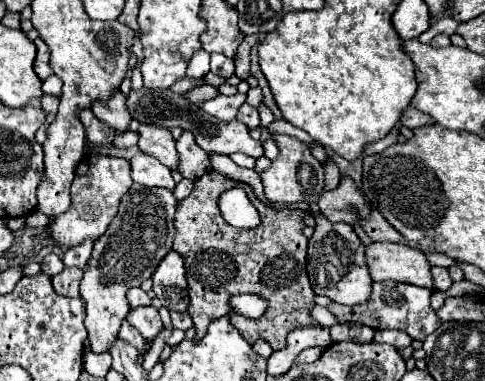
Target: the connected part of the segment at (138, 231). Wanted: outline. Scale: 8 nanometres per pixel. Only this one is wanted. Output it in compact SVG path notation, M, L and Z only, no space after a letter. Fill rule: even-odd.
M133 184L131 190L121 198L117 218L113 218L107 232L95 242L81 280L81 298L87 306L85 326L93 352L109 352L109 344L117 340L121 322L129 312L125 292L151 278L157 264L171 252L175 238L175 212L177 198L173 192L165 188L145 188L141 184Z

